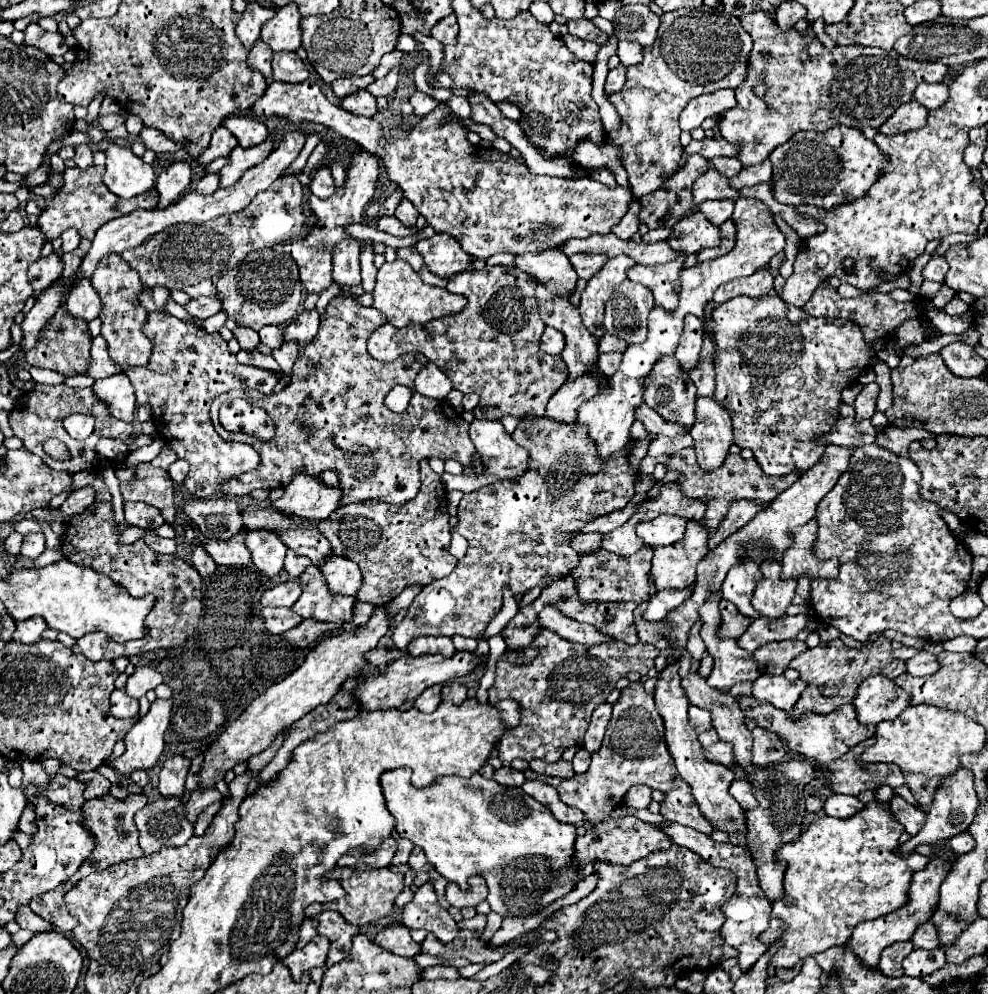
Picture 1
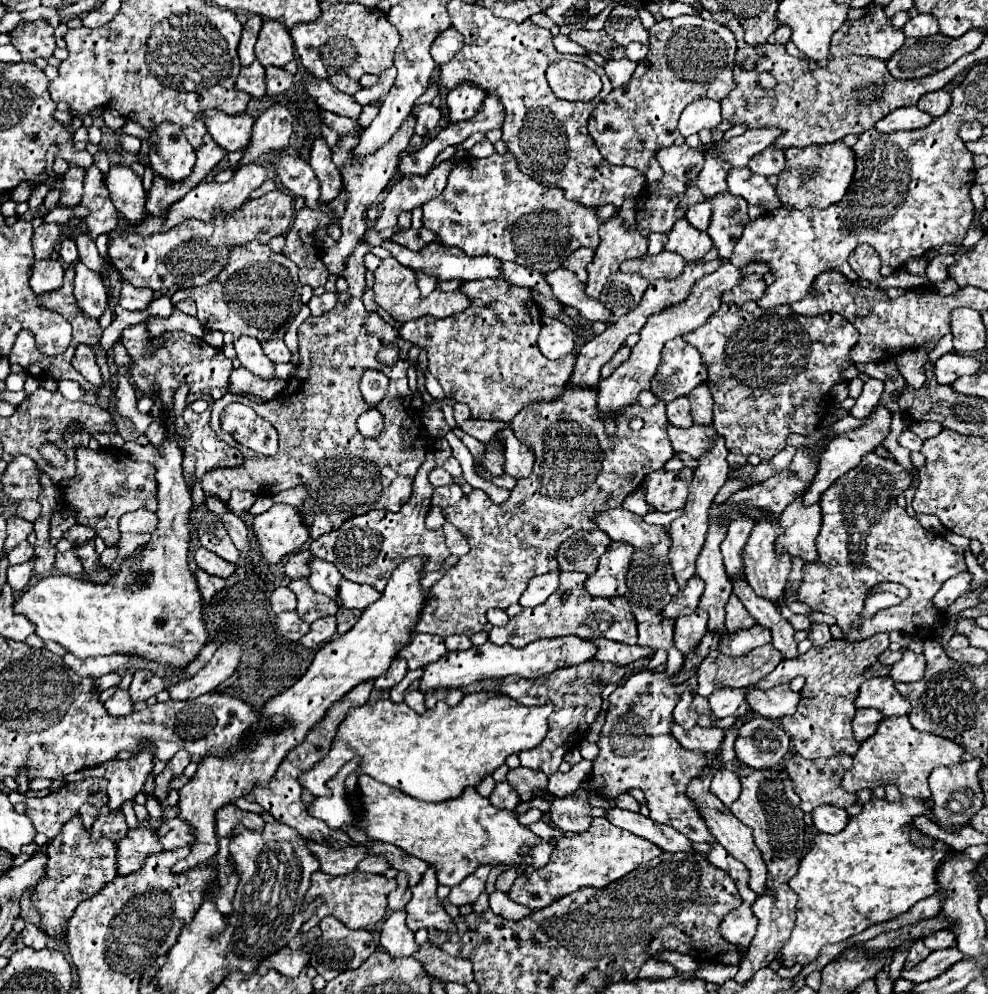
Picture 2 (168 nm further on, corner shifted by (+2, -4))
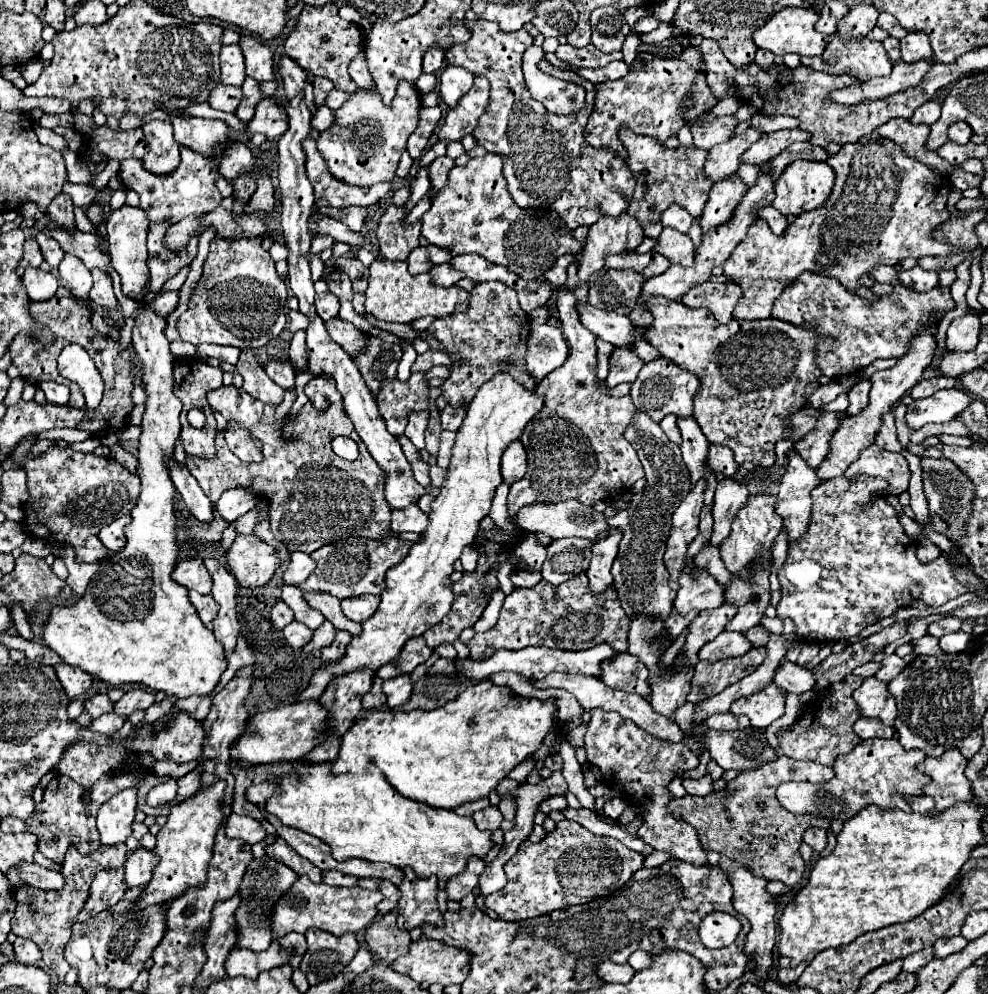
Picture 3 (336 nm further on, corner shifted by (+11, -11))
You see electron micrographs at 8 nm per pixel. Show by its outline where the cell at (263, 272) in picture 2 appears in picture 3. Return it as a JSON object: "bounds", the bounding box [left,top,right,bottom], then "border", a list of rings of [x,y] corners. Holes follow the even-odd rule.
{"bounds":[177,239,287,349],"border":[[[213,239],[203,277],[193,289],[189,309],[179,317],[177,329],[183,341],[193,345],[217,343],[239,349],[259,349],[287,325],[287,285],[275,271],[275,263],[261,247],[261,239]]]}

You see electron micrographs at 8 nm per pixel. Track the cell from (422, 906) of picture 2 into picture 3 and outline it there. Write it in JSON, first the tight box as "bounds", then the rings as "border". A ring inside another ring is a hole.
{"bounds":[397,869,443,931],"border":[[[403,869],[405,877],[399,885],[401,899],[399,899],[399,921],[397,925],[401,931],[411,931],[413,927],[423,927],[425,923],[443,927],[443,915],[437,909],[437,879],[419,879],[413,869]]]}

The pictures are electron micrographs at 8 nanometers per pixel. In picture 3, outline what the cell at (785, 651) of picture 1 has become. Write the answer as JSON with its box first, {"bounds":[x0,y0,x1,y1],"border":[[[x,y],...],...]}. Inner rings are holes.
{"bounds":[689,647,767,703],"border":[[[765,647],[759,649],[751,649],[741,657],[733,657],[733,659],[725,659],[725,661],[715,661],[715,663],[707,663],[707,661],[699,661],[695,665],[695,675],[691,679],[691,693],[689,693],[689,701],[691,703],[701,703],[717,693],[721,693],[727,685],[733,685],[737,681],[741,681],[743,677],[747,677],[749,673],[753,673],[767,657]]]}

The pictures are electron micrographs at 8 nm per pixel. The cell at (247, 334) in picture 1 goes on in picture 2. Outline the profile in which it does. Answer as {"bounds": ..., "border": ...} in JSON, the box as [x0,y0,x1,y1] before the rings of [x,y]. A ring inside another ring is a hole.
{"bounds":[234,336,276,380],"border":[[[242,336],[242,338],[234,340],[234,348],[236,348],[238,360],[242,362],[242,366],[246,370],[250,370],[254,376],[260,376],[264,380],[276,378],[274,364],[266,358],[266,354],[264,354],[264,350],[262,350],[262,346],[260,346],[258,340]]]}

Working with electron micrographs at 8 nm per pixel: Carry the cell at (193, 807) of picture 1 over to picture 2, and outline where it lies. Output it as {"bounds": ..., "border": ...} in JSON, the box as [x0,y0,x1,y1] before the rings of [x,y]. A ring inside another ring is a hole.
{"bounds":[158,818,192,850],"border":[[[172,818],[172,820],[164,820],[160,824],[158,840],[164,850],[178,850],[178,848],[188,846],[192,842],[192,834],[190,834],[190,828],[186,826],[184,820]]]}

